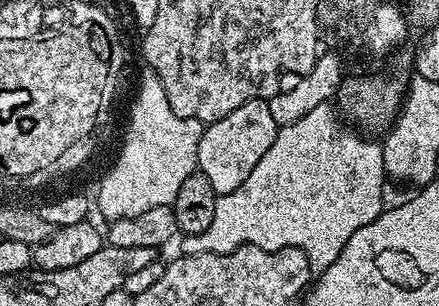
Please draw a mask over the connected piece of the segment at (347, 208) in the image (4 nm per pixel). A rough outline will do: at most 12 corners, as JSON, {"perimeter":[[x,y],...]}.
{"perimeter":[[319,105],[256,171],[252,245],[316,271],[386,205],[381,142]]}

